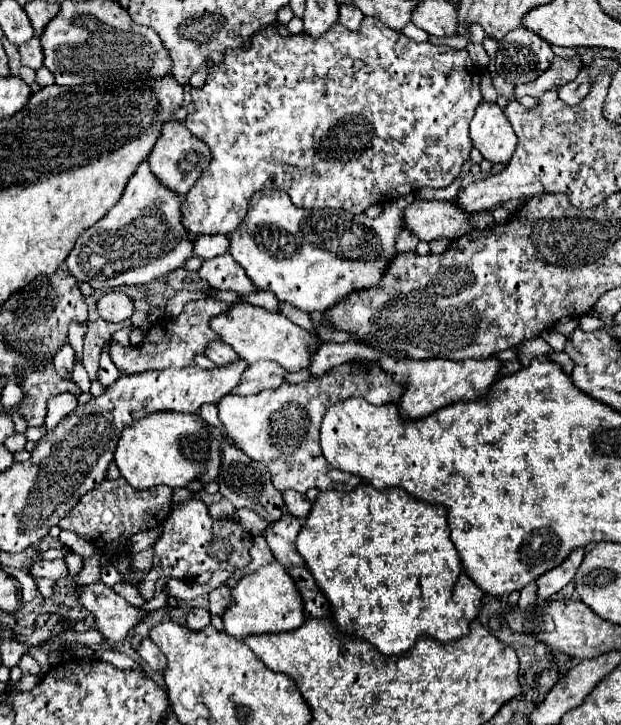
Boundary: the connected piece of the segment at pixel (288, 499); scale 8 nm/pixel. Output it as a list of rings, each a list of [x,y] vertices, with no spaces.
[[[291,489],[283,493],[283,501],[285,501],[287,511],[297,519],[305,519],[309,509],[311,509],[311,501],[303,493],[297,493],[297,491],[291,491]]]

